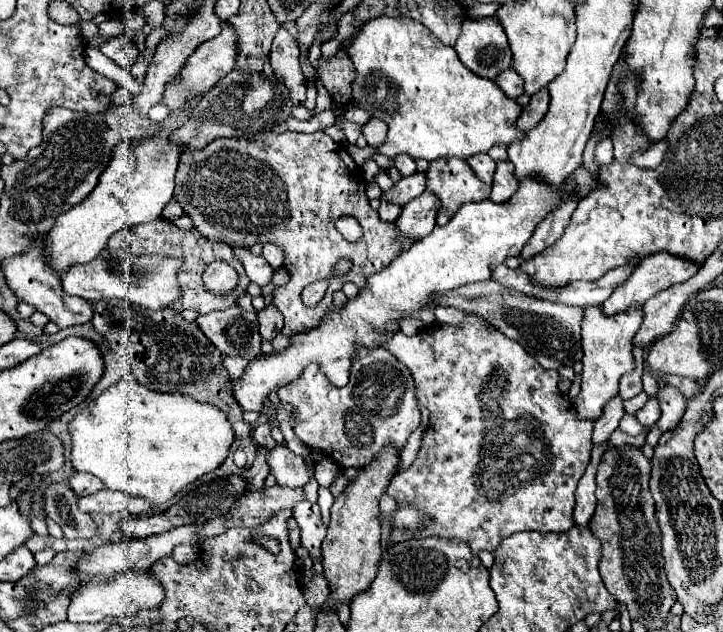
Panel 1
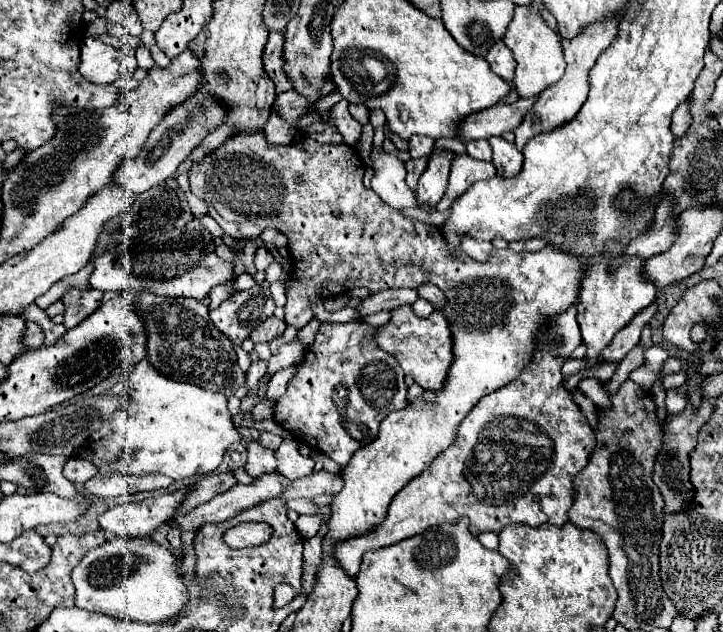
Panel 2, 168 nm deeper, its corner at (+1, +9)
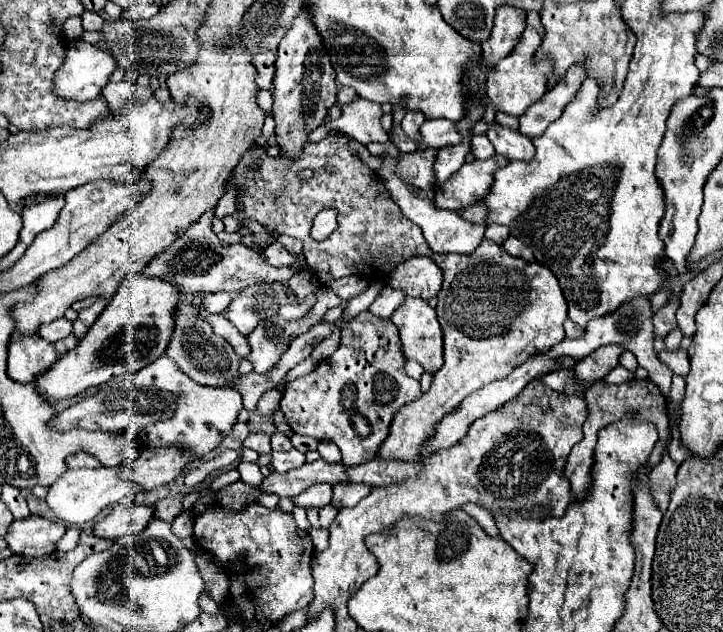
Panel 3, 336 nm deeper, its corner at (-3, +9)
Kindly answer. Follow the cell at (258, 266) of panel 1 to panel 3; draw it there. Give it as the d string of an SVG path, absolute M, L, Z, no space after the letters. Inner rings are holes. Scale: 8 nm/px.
M276 241L276 243L272 243L268 249L264 249L264 251L262 251L262 257L264 257L270 265L274 265L274 267L300 265L302 269L306 269L306 261L304 261L304 257L302 257L302 255L288 253L288 251L278 243L278 241Z

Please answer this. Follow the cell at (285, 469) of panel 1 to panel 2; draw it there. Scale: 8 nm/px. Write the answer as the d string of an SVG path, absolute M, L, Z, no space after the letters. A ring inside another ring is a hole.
M250 439L244 441L246 451L248 451L248 473L254 477L262 477L264 473L276 473L278 471L278 459L276 459L276 451L268 451L268 447L260 445L258 441Z

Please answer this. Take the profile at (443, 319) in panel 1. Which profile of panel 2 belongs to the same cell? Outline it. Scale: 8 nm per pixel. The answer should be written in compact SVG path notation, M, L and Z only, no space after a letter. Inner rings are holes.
M422 285L422 287L418 287L418 293L420 293L422 299L430 301L434 305L434 309L438 309L438 311L444 309L446 297L444 297L444 293L436 285Z

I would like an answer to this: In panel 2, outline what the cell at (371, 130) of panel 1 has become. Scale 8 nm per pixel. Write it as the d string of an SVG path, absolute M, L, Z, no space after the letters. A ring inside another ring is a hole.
M350 105L350 113L360 125L366 125L370 121L370 111L364 105Z

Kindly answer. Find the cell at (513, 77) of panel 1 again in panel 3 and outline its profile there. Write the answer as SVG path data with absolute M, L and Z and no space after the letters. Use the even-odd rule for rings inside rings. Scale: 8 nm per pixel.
M504 3L500 9L496 9L496 21L492 27L492 37L482 43L482 55L490 63L498 63L502 57L506 57L516 41L520 39L520 33L524 31L524 17L526 11Z

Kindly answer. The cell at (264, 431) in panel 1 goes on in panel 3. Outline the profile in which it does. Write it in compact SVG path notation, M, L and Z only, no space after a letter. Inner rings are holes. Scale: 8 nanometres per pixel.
M276 431L272 435L272 449L274 451L288 451L288 449L292 449L292 443L290 443L290 439L286 435L282 435L282 433Z

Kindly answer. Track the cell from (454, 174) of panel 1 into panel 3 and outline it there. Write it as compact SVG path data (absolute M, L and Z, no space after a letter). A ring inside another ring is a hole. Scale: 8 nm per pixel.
M500 155L464 163L444 185L436 187L436 207L460 213L466 207L480 203L480 197L488 193L488 185L492 185L492 173L504 165L508 165L508 159Z

